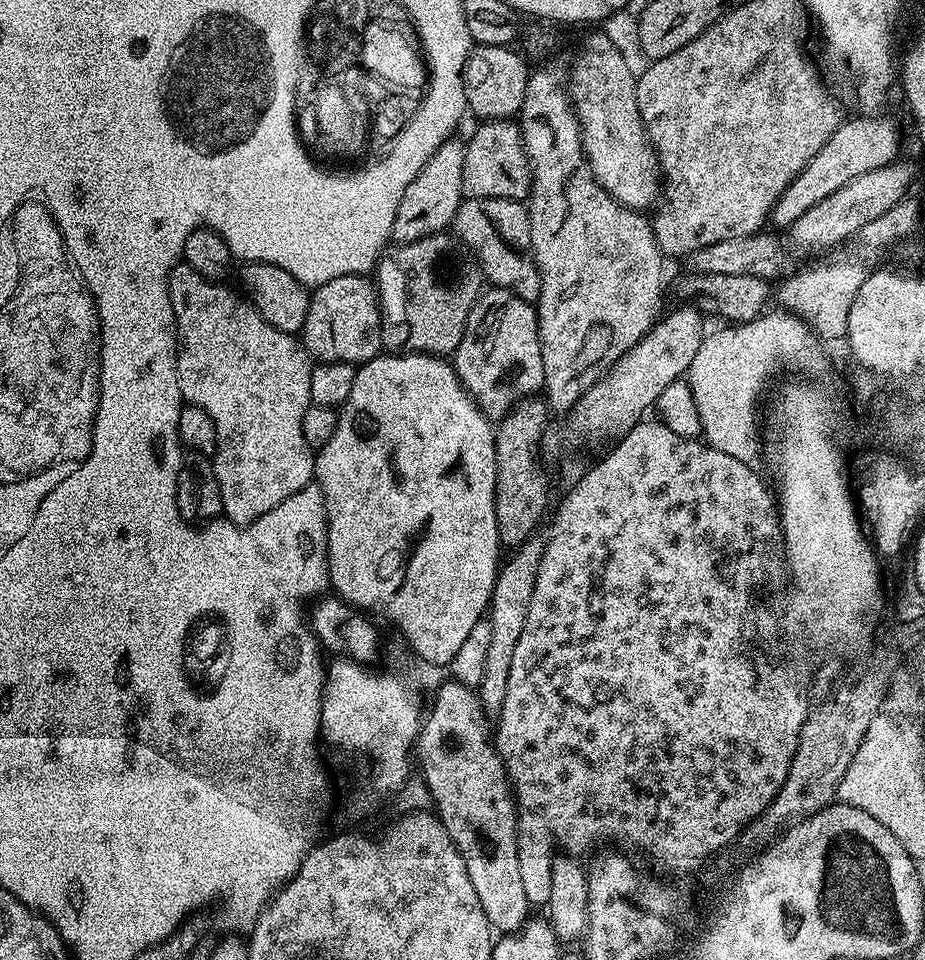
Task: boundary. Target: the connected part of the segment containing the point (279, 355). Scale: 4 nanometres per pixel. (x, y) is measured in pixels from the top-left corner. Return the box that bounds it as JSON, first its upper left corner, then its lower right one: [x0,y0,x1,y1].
[168,263,316,524]

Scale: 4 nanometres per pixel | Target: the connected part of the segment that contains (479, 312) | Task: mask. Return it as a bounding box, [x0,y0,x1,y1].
[450,286,544,422]

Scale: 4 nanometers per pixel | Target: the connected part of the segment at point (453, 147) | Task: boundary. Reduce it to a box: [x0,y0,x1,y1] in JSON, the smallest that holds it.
[391,139,465,244]

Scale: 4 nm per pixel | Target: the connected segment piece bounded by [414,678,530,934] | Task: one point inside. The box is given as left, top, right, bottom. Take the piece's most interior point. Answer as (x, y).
(465, 776)

